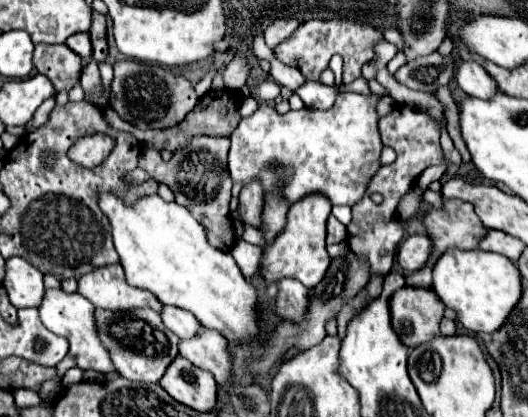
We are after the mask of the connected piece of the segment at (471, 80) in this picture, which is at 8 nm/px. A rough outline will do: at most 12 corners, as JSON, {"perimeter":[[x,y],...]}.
{"perimeter":[[460,60],[454,78],[466,94],[490,98],[496,82],[474,60]]}

